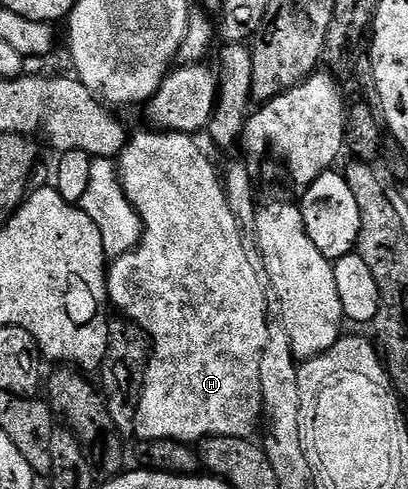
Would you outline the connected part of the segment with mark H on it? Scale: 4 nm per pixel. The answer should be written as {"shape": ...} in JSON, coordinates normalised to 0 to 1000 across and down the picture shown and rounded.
{"shape":[[[368,266],[370,270],[341,270],[331,280],[314,284],[304,292],[301,309],[292,313],[287,321],[287,346],[292,360],[292,374],[299,376],[306,399],[316,415],[331,423],[336,438],[350,452],[350,483],[343,487],[338,505],[331,505],[319,515],[306,517],[301,524],[279,526],[277,538],[262,552],[262,609],[275,624],[282,622],[294,630],[299,644],[309,652],[319,654],[324,663],[350,673],[355,685],[360,685],[363,697],[370,706],[370,736],[360,744],[360,763],[355,765],[355,781],[350,783],[350,804],[346,806],[346,822],[341,824],[341,836],[331,843],[331,879],[328,890],[343,892],[350,904],[365,900],[444,900],[451,904],[495,904],[507,898],[510,892],[593,892],[598,896],[618,890],[615,881],[625,873],[637,873],[640,853],[645,851],[645,808],[640,806],[640,736],[650,724],[650,708],[654,706],[654,693],[659,691],[659,667],[654,665],[654,628],[650,626],[650,599],[640,595],[640,585],[630,577],[630,566],[620,554],[610,528],[600,528],[600,511],[596,509],[596,468],[586,462],[586,448],[571,438],[571,429],[561,421],[556,411],[556,389],[549,370],[542,366],[542,352],[517,337],[517,327],[502,313],[488,305],[488,294],[475,276],[456,270],[412,270],[407,266]]]}

